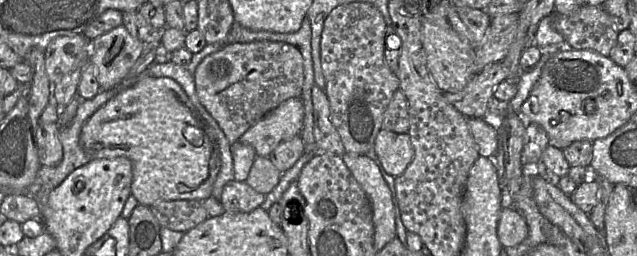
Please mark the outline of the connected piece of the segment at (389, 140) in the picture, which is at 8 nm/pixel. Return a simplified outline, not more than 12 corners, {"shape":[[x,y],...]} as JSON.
{"shape":[[381,129],[374,149],[397,177],[414,159],[409,133]]}

